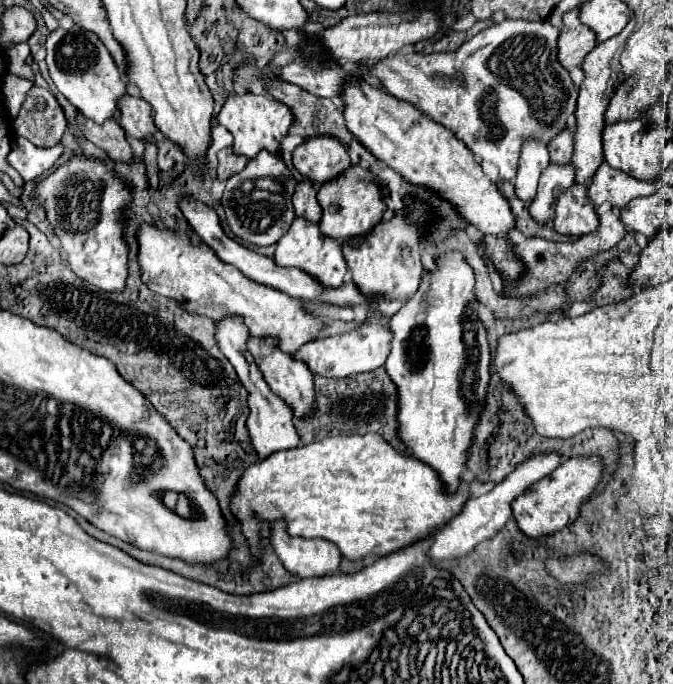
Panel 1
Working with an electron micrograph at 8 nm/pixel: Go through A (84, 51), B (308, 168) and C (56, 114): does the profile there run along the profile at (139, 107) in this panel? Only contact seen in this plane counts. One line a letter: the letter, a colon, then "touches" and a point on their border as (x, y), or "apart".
A: touches (116, 103)
B: apart
C: apart

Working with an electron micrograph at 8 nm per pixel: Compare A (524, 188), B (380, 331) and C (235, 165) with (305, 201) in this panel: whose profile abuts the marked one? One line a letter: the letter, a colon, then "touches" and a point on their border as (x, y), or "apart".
A: apart
B: apart
C: apart

